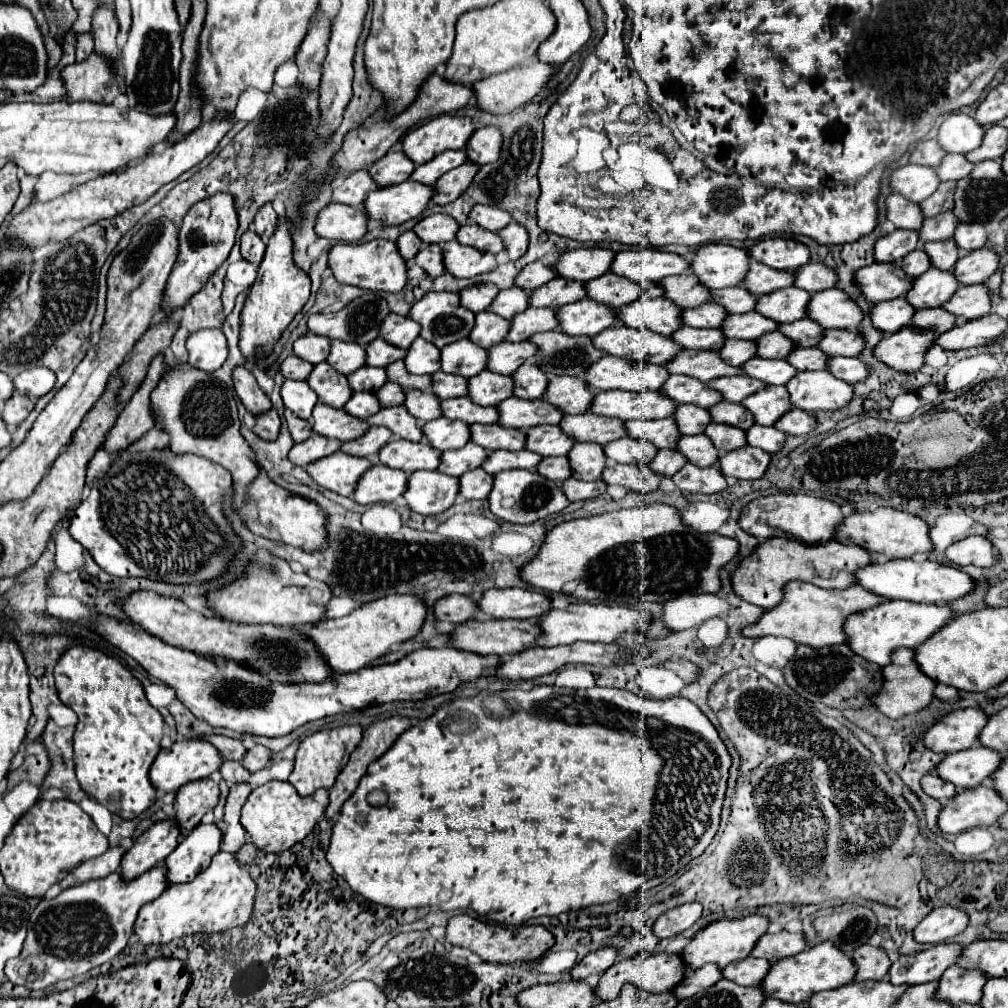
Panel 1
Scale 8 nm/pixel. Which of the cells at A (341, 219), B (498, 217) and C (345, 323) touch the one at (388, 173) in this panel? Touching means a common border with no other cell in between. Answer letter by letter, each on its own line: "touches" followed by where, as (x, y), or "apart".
A: apart
B: apart
C: apart

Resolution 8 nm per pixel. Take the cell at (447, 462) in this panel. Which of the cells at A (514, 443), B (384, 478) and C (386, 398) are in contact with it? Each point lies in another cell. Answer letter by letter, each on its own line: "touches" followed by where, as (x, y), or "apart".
A: touches (479, 445)
B: apart
C: apart

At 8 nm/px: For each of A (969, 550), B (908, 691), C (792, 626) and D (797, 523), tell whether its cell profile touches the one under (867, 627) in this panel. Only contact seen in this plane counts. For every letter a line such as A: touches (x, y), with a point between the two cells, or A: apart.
A: apart
B: touches (894, 650)
C: touches (858, 612)
D: apart

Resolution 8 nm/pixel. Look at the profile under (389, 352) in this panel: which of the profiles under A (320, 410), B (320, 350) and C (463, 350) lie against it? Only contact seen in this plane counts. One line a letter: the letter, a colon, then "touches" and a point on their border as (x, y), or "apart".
A: apart
B: apart
C: apart

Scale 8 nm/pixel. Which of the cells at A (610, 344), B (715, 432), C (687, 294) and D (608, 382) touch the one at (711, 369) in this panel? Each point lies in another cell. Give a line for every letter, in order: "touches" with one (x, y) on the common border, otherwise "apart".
A: touches (673, 357)
B: apart
C: apart
D: touches (666, 369)

